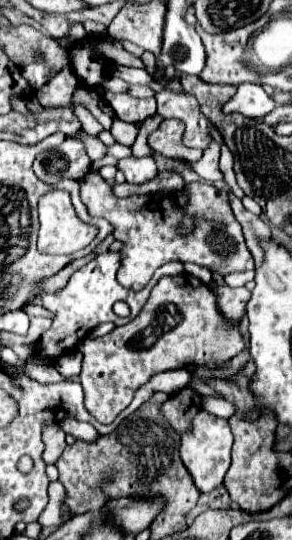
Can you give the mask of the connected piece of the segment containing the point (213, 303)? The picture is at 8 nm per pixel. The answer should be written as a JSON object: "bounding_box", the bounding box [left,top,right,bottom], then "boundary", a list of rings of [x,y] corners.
{"bounding_box":[77,273,247,425],"boundary":[[[189,273],[161,277],[149,295],[149,301],[133,321],[115,327],[111,333],[97,339],[85,337],[77,345],[83,353],[79,379],[85,393],[85,407],[99,423],[109,425],[131,403],[133,393],[155,373],[183,369],[191,363],[225,363],[241,353],[245,345],[247,341],[239,325],[229,325],[229,319],[219,309],[217,295],[209,285]]]}

